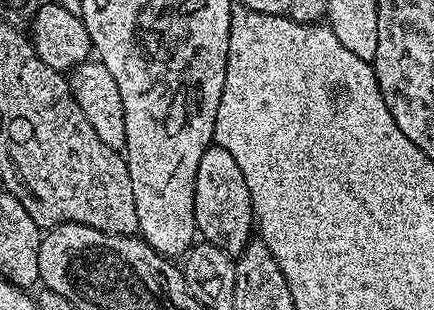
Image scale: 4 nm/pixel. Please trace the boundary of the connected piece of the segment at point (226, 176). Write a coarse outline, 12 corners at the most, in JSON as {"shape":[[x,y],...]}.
{"shape":[[201,154],[195,227],[206,243],[238,254],[255,212],[237,158]]}

